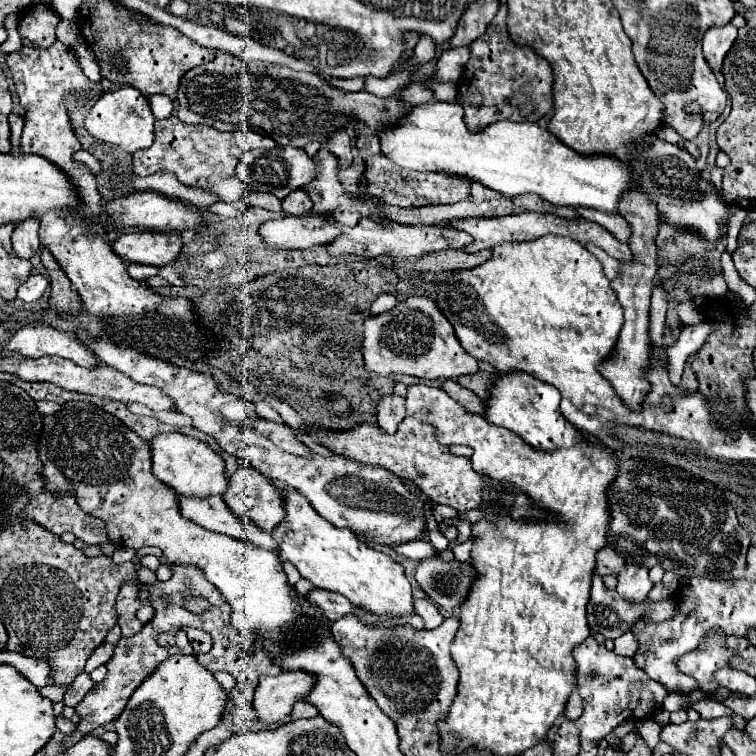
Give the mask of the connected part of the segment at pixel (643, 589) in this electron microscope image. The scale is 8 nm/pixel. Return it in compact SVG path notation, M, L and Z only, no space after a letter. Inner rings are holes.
M626 563L618 573L618 585L616 585L620 597L626 597L630 601L644 601L648 591L652 589L652 581L648 577L648 567Z

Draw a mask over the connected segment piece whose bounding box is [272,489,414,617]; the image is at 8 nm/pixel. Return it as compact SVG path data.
M282 489L286 519L272 531L278 539L278 557L292 563L300 575L312 581L318 589L338 591L356 607L362 607L376 615L414 615L412 587L404 575L404 569L388 555L362 543L350 529L334 527L320 517L314 507L296 491Z

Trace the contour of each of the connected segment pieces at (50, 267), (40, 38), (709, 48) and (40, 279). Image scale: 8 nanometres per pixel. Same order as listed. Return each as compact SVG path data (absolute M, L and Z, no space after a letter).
M42 249L40 251L40 259L42 259L42 265L46 267L48 277L50 277L50 289L52 289L50 307L52 309L62 309L62 311L78 311L80 305L82 305L80 297L72 289L70 279L62 271L62 267L56 263L52 253L48 249Z
M30 3L24 7L18 23L18 31L24 39L36 43L38 47L50 47L56 41L56 25L60 15L52 9L50 3Z
M734 25L724 27L712 27L704 35L704 57L712 71L722 71L722 63L726 53L730 51L734 39L738 35L738 29Z
M32 273L28 277L28 281L20 285L16 298L25 302L33 302L34 299L42 297L42 293L46 291L46 287L48 287L48 279L44 275L40 275L40 273Z

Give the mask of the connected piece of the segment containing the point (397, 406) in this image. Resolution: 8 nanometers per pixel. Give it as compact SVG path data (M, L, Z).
M390 395L390 397L384 397L378 405L378 427L382 431L386 431L388 435L392 435L396 431L396 427L400 425L400 421L404 419L406 415L406 407L404 407L404 399L402 397L396 397L396 395Z

